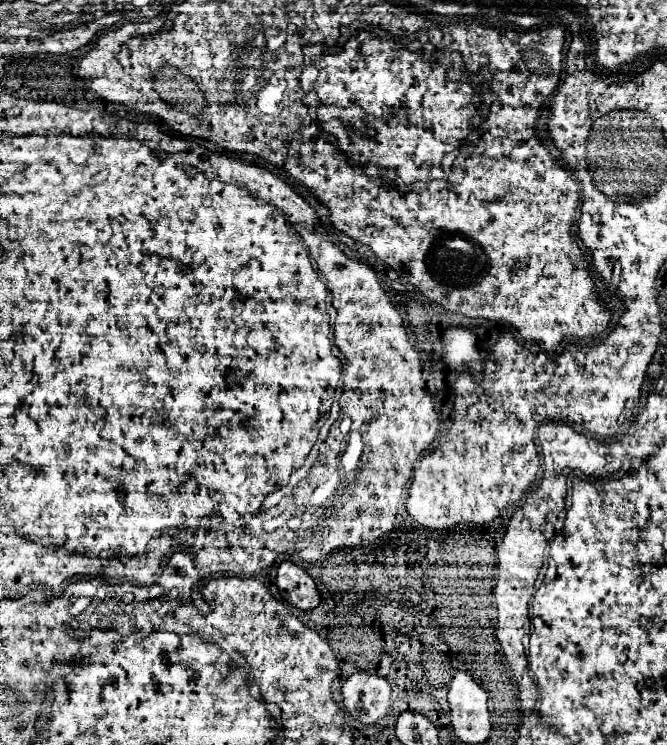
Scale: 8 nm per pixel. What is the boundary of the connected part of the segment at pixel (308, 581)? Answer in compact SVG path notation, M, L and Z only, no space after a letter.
M293 561L281 563L277 571L277 587L281 597L299 609L315 609L321 603L315 581Z

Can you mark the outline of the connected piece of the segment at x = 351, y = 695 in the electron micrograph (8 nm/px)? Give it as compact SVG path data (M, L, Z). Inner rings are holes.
M357 671L343 681L341 697L353 719L361 723L377 723L389 711L391 685L379 675Z

